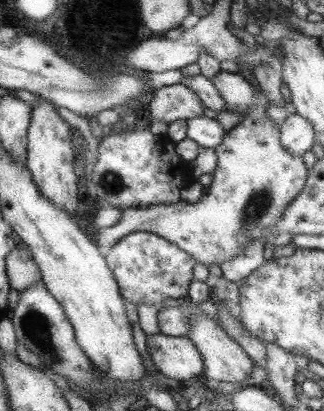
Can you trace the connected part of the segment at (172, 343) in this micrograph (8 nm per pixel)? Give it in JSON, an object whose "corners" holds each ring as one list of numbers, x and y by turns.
{"corners":[[146,336,146,349,156,370,172,380,202,375,202,359,196,346,184,336]]}

